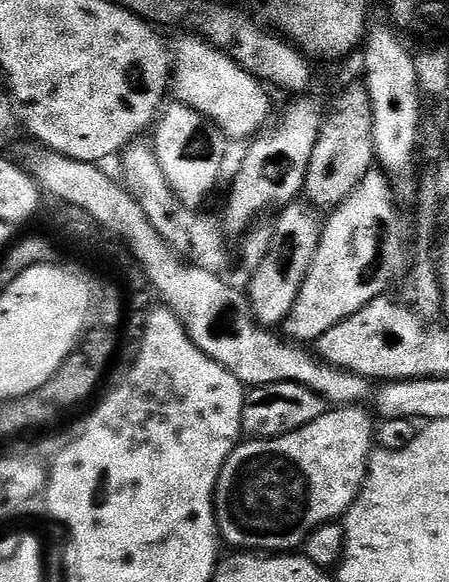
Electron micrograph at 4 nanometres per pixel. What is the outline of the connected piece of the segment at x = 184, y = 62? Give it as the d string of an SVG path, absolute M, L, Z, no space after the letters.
M201 36L193 37L182 38L178 43L173 43L173 97L179 103L192 107L214 121L226 134L227 139L249 139L257 135L271 121L267 87L246 71L225 49L215 46Z

